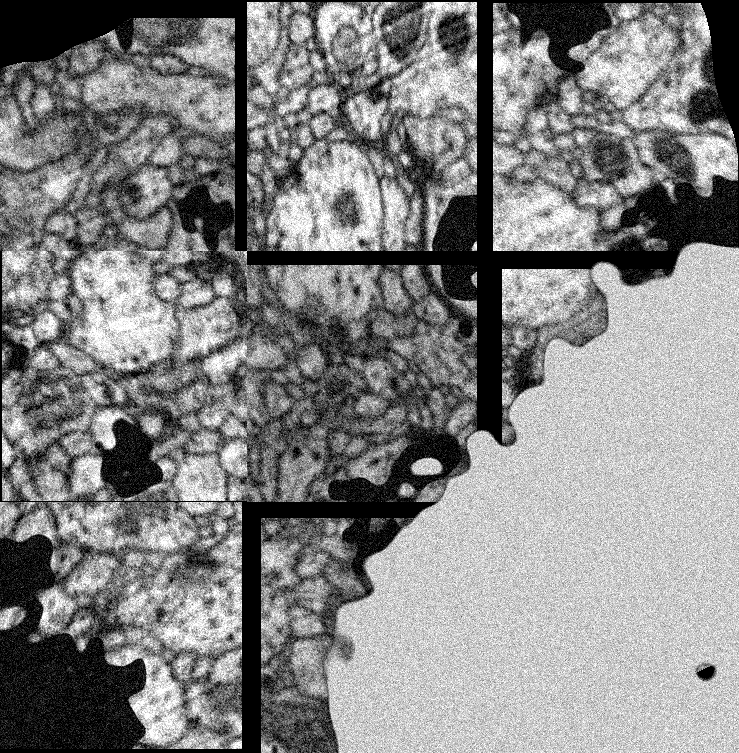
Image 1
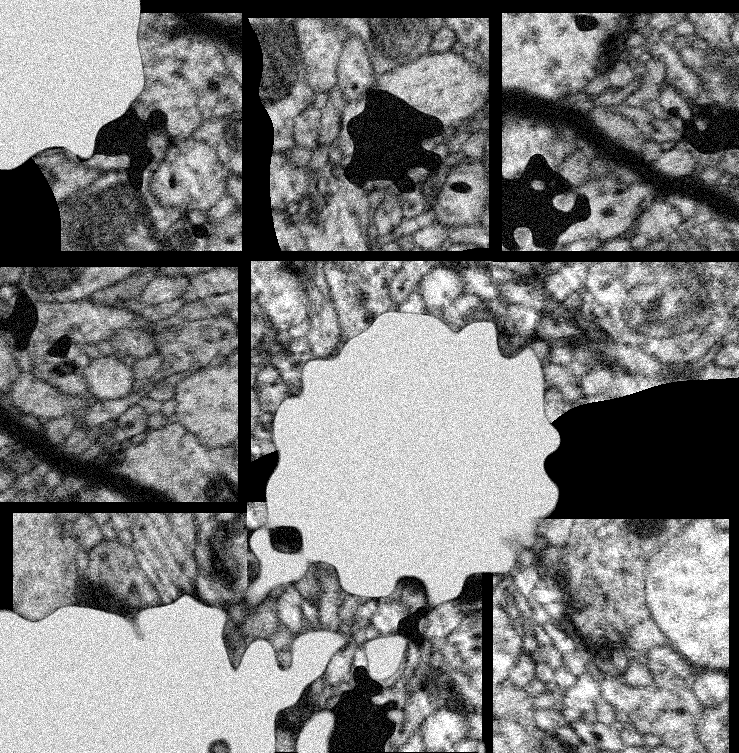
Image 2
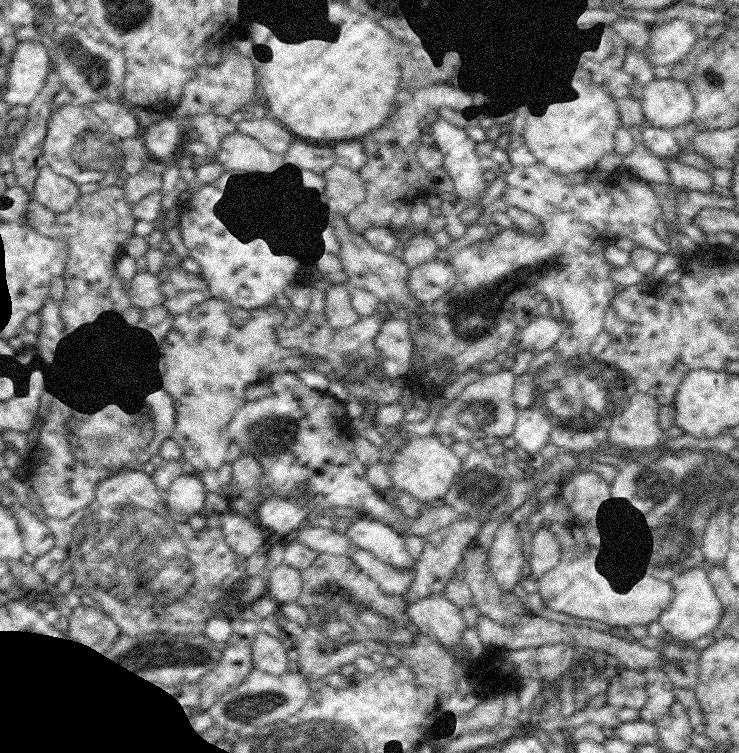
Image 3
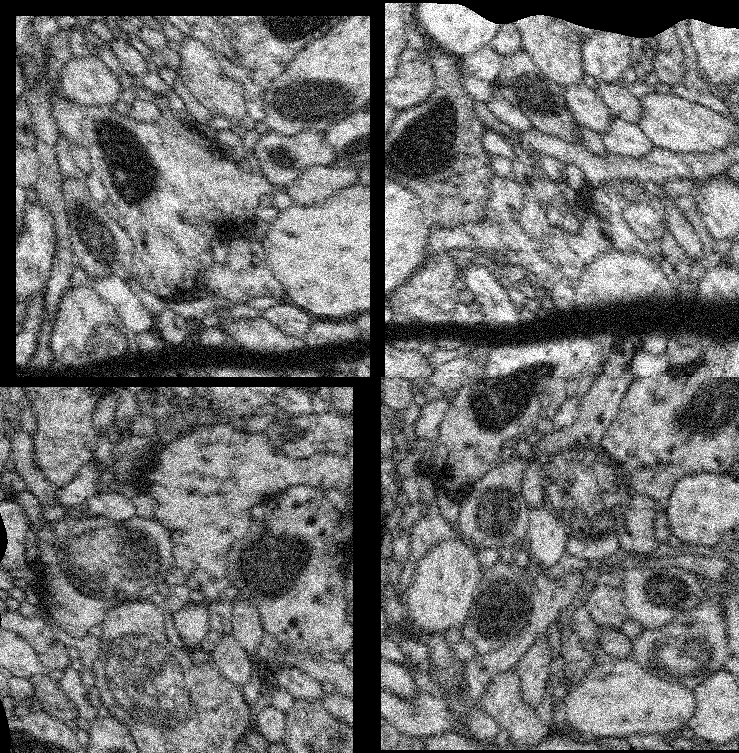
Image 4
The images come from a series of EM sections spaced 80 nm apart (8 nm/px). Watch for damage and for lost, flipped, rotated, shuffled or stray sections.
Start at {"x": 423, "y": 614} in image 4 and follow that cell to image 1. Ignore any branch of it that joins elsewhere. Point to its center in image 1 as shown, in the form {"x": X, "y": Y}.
{"x": 201, "y": 488}

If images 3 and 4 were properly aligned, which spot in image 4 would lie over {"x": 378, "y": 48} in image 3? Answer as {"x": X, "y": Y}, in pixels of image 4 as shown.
{"x": 400, "y": 211}

